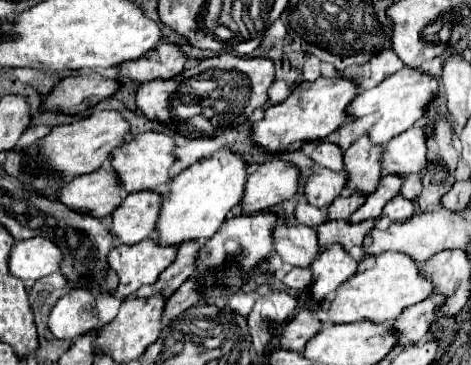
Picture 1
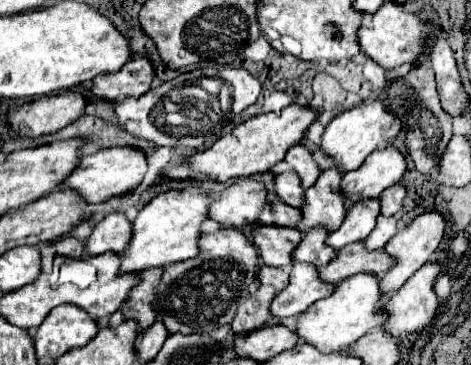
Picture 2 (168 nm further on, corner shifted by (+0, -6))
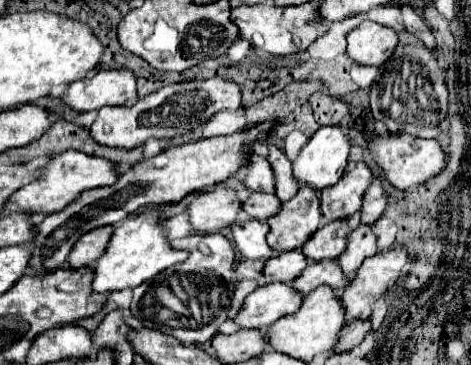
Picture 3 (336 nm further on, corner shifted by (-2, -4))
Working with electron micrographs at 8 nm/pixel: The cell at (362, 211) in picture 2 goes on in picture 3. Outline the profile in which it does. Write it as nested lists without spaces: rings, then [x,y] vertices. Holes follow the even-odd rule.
[[[349,219],[329,221],[301,249],[307,253],[307,257],[311,257],[311,261],[339,257],[339,253],[343,253],[347,247],[347,237],[351,231]]]

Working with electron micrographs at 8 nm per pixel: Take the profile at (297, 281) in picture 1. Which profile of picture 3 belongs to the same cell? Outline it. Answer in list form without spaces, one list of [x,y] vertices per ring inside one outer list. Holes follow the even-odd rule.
[[[239,259],[235,271],[239,277],[245,279],[255,279],[255,281],[263,281],[263,261],[251,261],[251,259]]]

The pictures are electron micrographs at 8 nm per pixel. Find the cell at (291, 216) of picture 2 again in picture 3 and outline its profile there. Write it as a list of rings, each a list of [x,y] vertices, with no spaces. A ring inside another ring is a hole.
[[[253,193],[247,201],[243,201],[243,209],[259,221],[267,221],[269,217],[277,215],[281,209],[281,201],[275,195],[267,195],[267,193]]]

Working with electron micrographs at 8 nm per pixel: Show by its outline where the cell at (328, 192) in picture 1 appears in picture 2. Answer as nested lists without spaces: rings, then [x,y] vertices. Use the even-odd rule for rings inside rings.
[[[277,171],[275,173],[275,193],[281,201],[291,207],[301,207],[305,189],[301,187],[297,175],[293,171]]]

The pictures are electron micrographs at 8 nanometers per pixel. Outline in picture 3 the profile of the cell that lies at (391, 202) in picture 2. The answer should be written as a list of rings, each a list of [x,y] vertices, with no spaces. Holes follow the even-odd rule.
[[[373,183],[371,189],[363,195],[363,207],[361,207],[361,223],[375,223],[383,211],[387,209],[387,191],[381,183]]]

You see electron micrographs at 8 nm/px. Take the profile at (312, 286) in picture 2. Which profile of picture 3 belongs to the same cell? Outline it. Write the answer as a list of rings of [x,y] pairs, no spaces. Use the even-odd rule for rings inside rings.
[[[273,281],[259,287],[247,297],[235,323],[247,329],[263,329],[273,325],[273,321],[277,321],[279,317],[295,313],[301,303],[303,295],[295,293],[291,283]]]

